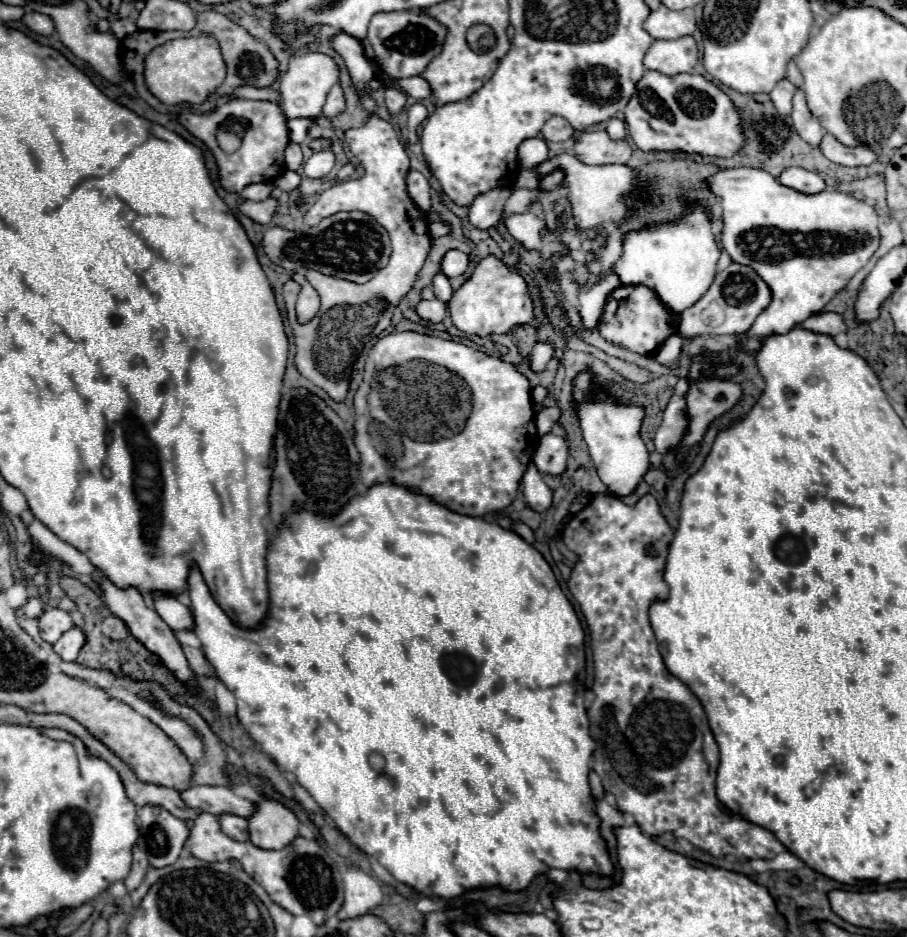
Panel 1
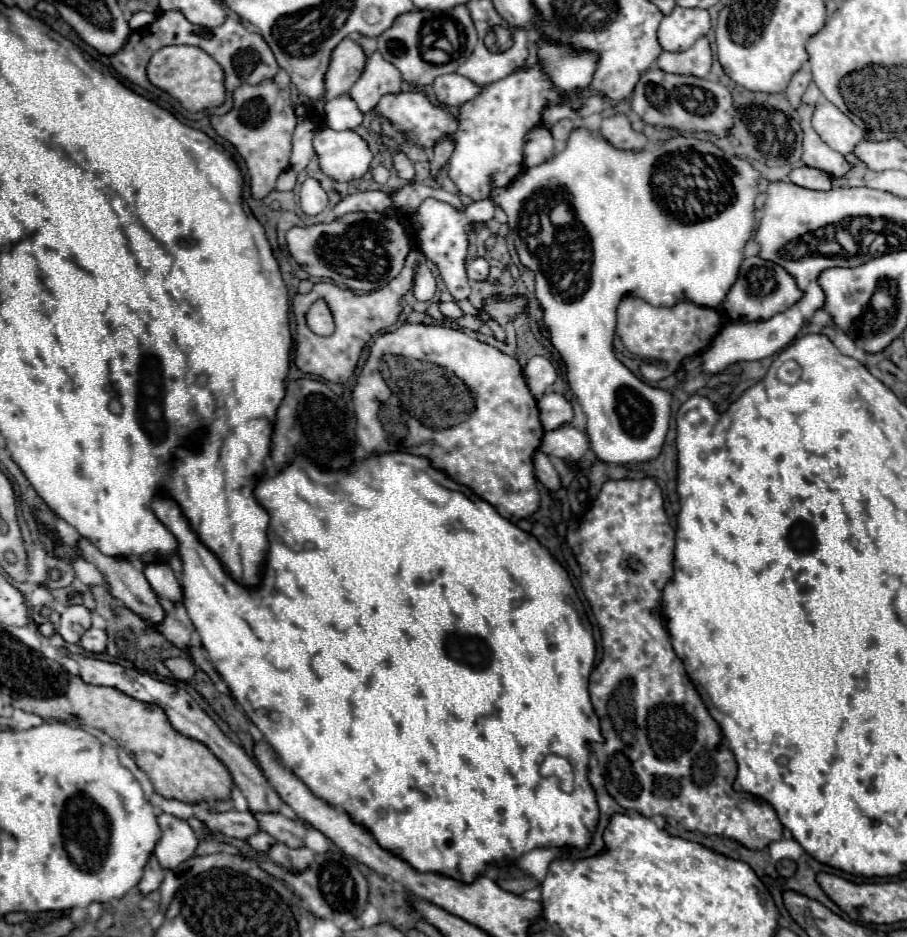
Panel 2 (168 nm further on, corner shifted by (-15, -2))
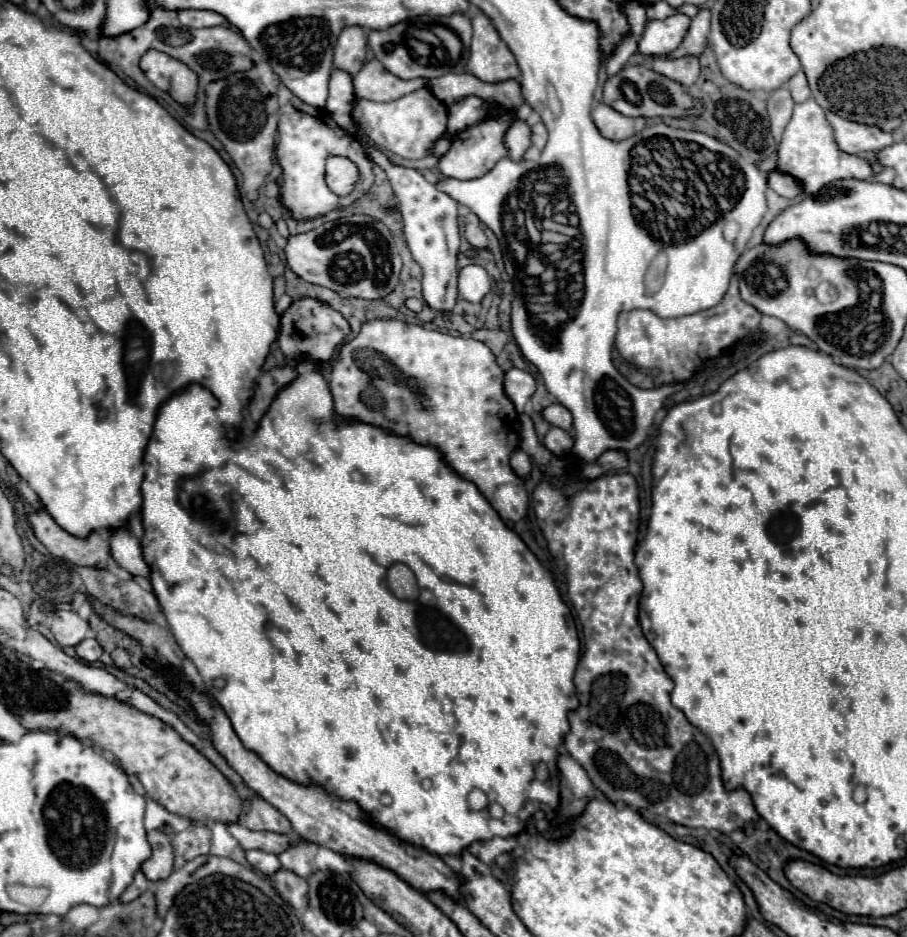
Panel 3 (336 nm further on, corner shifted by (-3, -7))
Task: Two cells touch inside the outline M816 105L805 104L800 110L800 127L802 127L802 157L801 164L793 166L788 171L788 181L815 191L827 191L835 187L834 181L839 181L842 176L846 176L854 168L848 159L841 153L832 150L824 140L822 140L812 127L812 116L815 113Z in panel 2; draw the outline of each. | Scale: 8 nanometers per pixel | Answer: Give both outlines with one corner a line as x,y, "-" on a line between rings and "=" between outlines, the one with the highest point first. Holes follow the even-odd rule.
805,104
800,110
800,127
802,127
802,157
801,164
823,170
831,176
834,181
839,181
854,168
848,159
841,153
832,150
822,140
812,127
812,116
815,113
816,105
=
797,164
789,169
788,181
801,188
815,191
827,191
835,187
834,180
829,174
802,164

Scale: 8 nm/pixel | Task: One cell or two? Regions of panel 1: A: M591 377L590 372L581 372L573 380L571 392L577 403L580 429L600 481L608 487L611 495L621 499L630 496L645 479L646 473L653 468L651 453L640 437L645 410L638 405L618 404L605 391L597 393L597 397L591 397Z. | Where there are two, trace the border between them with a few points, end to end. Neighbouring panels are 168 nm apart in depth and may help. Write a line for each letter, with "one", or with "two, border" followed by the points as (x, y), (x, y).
A: one

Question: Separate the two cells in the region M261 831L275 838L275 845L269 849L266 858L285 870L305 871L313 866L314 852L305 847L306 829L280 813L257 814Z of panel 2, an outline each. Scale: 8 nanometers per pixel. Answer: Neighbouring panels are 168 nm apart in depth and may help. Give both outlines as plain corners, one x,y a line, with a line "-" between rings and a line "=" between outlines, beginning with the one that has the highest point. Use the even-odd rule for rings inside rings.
282,812
257,814
256,822
259,822
261,831
275,838
276,843
295,849
305,847
306,829
296,820
285,817
=
275,843
266,855
267,860
278,864
285,870
295,872
305,871
307,867
313,866
314,857
314,852
307,847
295,849
281,843

